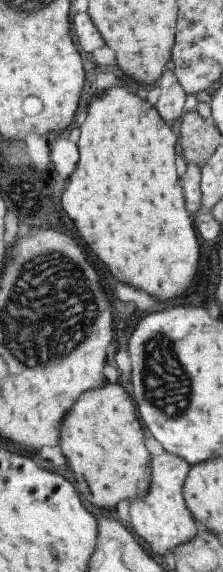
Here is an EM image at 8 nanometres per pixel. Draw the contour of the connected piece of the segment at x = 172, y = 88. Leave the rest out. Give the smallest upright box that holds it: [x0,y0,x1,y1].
[157,70,185,122]

